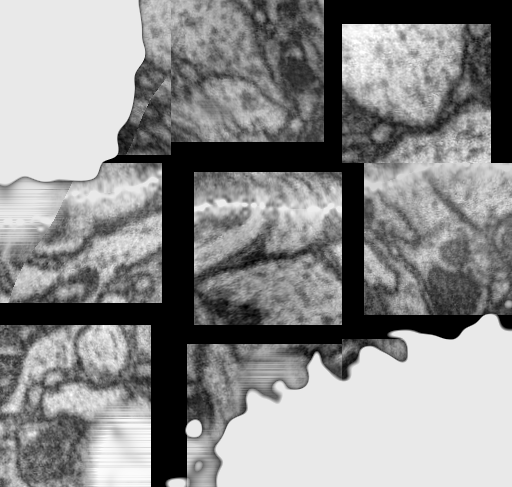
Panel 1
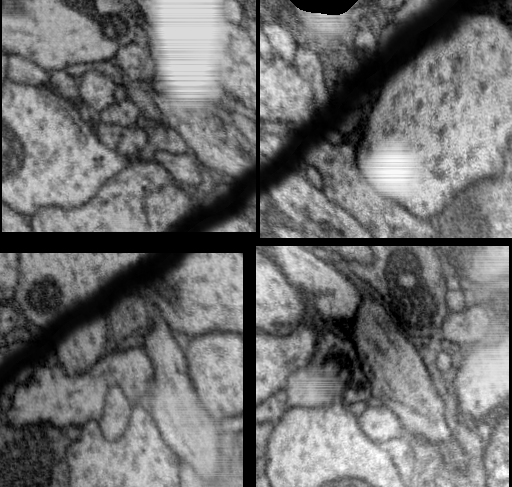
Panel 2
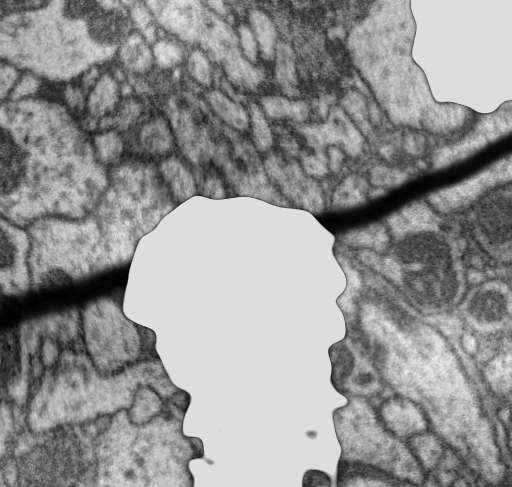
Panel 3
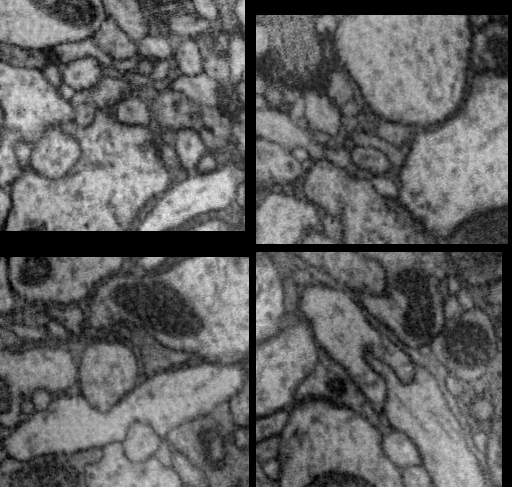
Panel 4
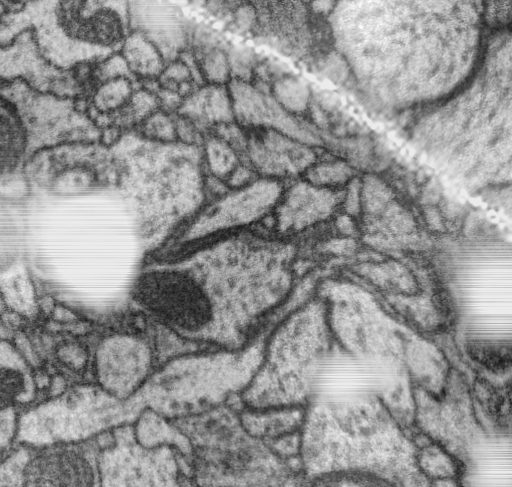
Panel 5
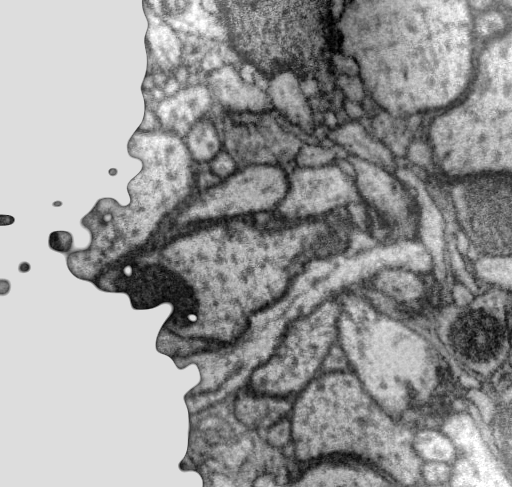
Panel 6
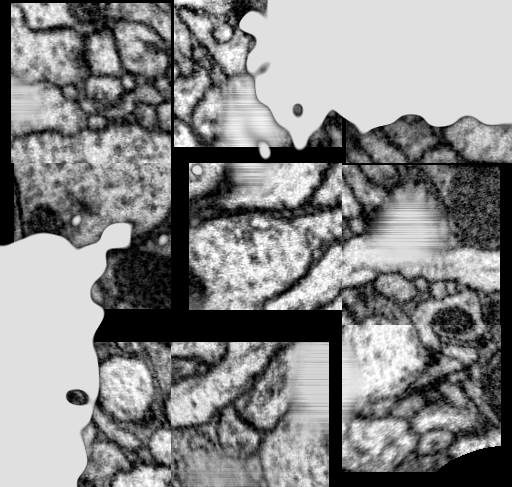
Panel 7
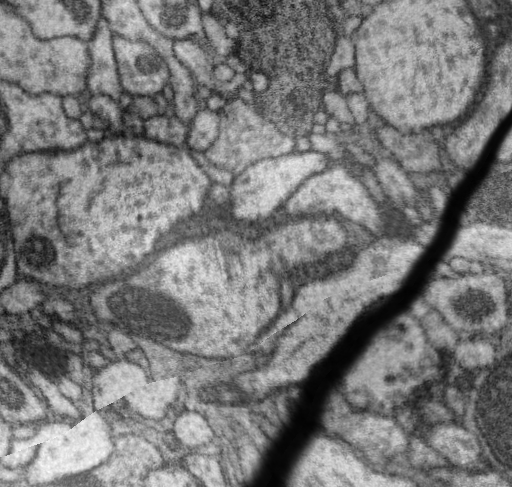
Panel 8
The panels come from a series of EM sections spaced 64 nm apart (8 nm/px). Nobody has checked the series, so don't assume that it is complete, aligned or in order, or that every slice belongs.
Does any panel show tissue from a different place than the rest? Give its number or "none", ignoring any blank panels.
none

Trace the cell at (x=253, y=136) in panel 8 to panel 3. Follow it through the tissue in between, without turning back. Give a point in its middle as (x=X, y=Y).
(x=288, y=175)

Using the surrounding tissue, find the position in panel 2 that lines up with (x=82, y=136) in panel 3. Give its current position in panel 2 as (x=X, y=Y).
(x=85, y=124)

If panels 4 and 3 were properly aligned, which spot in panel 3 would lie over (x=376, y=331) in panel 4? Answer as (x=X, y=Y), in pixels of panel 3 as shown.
(x=383, y=294)

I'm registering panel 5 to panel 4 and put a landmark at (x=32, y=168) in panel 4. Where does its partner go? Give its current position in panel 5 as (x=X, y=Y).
(x=46, y=191)

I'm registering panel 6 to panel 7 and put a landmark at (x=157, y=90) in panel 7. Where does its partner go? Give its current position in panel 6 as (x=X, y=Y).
(x=150, y=90)

